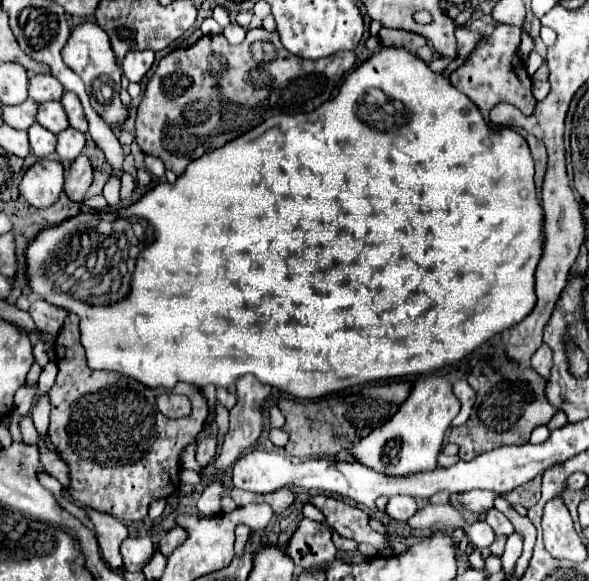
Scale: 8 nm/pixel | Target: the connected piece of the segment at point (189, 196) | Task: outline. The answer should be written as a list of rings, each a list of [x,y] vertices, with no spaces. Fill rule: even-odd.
[[[382,48],[378,54],[372,54],[366,62],[354,68],[340,86],[338,96],[324,102],[320,108],[306,114],[276,114],[268,118],[250,132],[216,148],[216,152],[206,152],[196,158],[174,184],[160,182],[138,202],[118,212],[130,216],[120,216],[116,210],[100,214],[80,212],[61,225],[42,228],[26,246],[26,280],[32,292],[40,294],[52,306],[78,314],[82,334],[80,342],[86,350],[88,368],[124,374],[148,388],[162,386],[172,390],[178,382],[194,384],[198,388],[208,384],[230,388],[244,374],[252,374],[262,384],[270,384],[296,398],[322,398],[348,386],[363,386],[392,376],[430,374],[446,364],[454,364],[494,334],[518,324],[530,314],[536,302],[534,270],[542,254],[544,232],[542,206],[534,190],[534,162],[526,140],[518,132],[490,128],[468,96],[404,48]],[[142,218],[152,224],[154,242],[146,250],[144,244],[150,230]],[[72,238],[76,240],[74,252],[58,264],[60,270],[56,270],[56,284],[50,286],[46,277],[48,265],[57,261],[58,253],[70,250]]]

